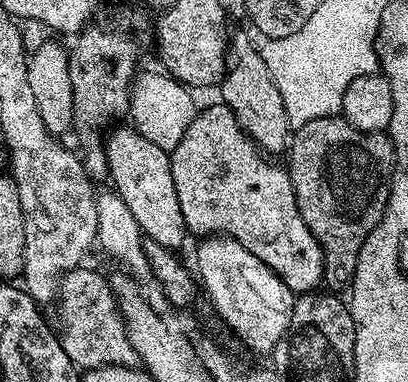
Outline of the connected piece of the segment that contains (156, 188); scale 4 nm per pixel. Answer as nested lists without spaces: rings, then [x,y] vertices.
[[[135,127],[116,128],[103,145],[108,159],[108,177],[111,187],[120,193],[126,210],[134,214],[141,233],[147,239],[173,250],[180,250],[186,237],[182,206],[178,206],[178,190],[174,190],[171,155],[162,147],[154,146]]]

